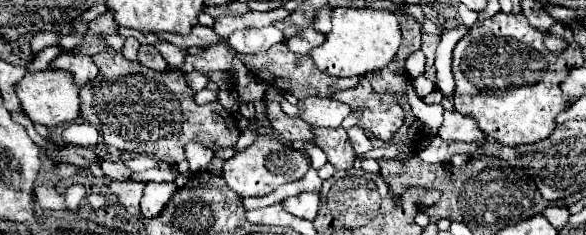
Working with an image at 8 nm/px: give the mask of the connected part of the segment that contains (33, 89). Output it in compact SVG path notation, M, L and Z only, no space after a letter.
M54 69L26 73L16 83L16 95L20 99L22 111L30 117L32 123L46 125L46 127L56 127L64 121L74 121L80 115L78 91L80 91L80 87L74 85L74 75L72 73L54 71Z

